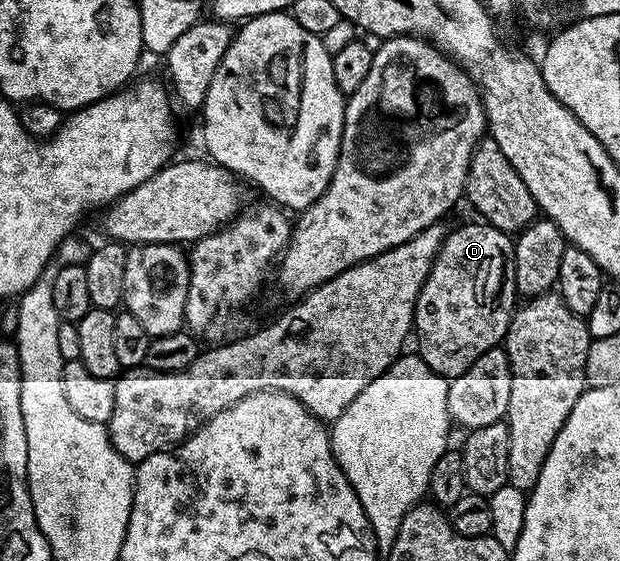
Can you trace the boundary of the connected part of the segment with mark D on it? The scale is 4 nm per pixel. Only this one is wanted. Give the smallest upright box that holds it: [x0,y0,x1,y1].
[413,220,519,380]

